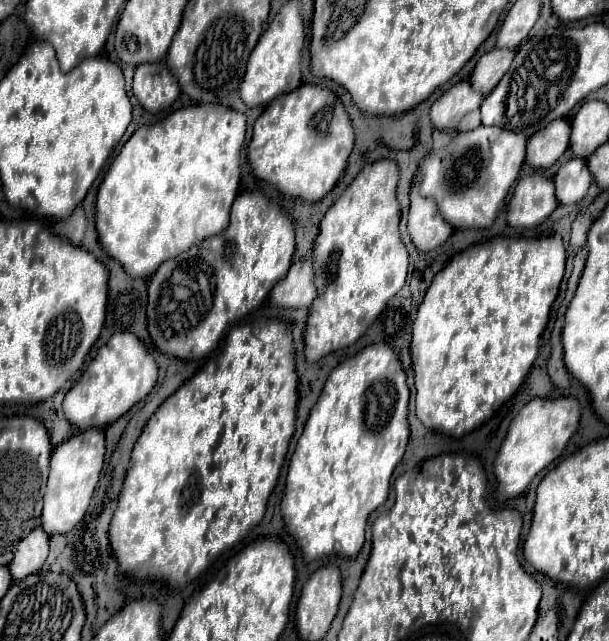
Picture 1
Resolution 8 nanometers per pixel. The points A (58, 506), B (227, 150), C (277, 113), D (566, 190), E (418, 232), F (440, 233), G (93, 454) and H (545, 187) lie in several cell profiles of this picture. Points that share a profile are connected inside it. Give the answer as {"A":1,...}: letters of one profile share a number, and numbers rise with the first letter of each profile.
{"A":1,"B":2,"C":3,"D":4,"E":5,"F":5,"G":1,"H":6}

